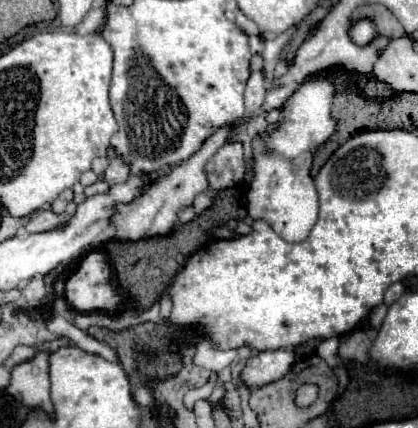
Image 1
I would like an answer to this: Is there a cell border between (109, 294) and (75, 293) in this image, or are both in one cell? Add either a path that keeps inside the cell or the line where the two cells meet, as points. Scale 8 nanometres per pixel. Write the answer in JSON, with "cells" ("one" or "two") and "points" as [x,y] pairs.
{"cells":"one","points":[[89,289]]}

